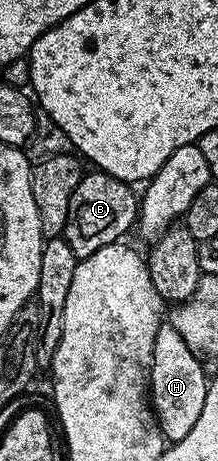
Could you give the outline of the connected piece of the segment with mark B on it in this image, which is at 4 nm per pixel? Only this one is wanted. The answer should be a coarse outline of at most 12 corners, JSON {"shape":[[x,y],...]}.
{"shape":[[91,169],[73,189],[62,238],[75,256],[136,226],[136,188]]}

